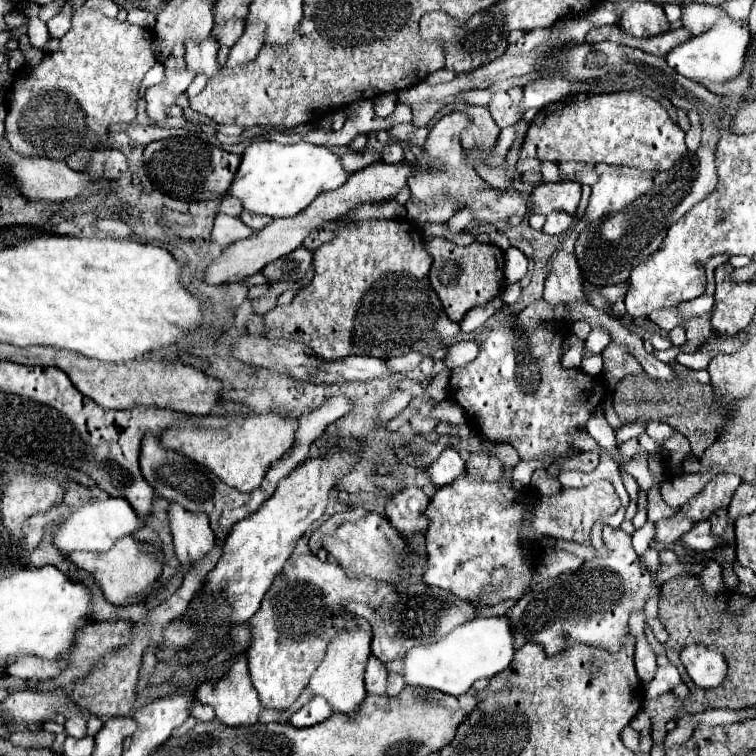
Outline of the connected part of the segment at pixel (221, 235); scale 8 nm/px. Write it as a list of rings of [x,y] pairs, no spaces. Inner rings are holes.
[[[217,214],[215,216],[215,226],[213,226],[213,232],[211,232],[211,240],[217,242],[221,248],[227,248],[229,244],[241,240],[241,238],[247,238],[253,230],[249,226],[245,226],[239,218],[233,218],[233,216],[227,216],[227,214]]]

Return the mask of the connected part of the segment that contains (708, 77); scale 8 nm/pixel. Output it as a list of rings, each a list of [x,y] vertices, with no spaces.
[[[723,16],[711,30],[707,30],[701,36],[695,36],[687,40],[685,44],[671,50],[667,56],[667,64],[681,76],[705,84],[705,82],[727,82],[741,74],[743,70],[743,58],[749,44],[749,28],[745,20],[735,20],[731,16]]]

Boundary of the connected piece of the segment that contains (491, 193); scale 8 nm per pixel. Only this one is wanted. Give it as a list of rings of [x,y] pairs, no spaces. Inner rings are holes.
[[[463,112],[445,114],[429,132],[427,142],[423,146],[423,156],[431,168],[425,168],[421,174],[415,174],[409,178],[409,188],[415,200],[421,202],[433,202],[433,198],[447,194],[455,202],[459,202],[463,208],[469,208],[475,216],[477,224],[493,224],[497,220],[509,220],[513,216],[525,216],[527,214],[527,200],[519,192],[501,192],[491,188],[485,180],[481,180],[475,172],[475,168],[465,164],[465,156],[461,150],[461,132],[469,126],[469,116]]]

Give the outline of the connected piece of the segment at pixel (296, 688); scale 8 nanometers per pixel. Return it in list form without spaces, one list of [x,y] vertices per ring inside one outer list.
[[[301,536],[295,542],[293,554],[287,560],[281,576],[277,576],[273,580],[271,588],[265,592],[261,608],[247,622],[249,628],[251,628],[251,646],[247,650],[249,674],[251,674],[251,682],[253,682],[255,690],[259,692],[261,704],[265,708],[285,710],[297,700],[301,690],[309,684],[311,674],[321,664],[329,642],[339,634],[339,630],[333,626],[333,620],[345,610],[345,606],[349,602],[363,602],[363,604],[367,604],[371,608],[379,608],[379,606],[385,606],[385,600],[387,600],[387,606],[395,606],[397,600],[399,600],[399,592],[395,590],[393,584],[369,582],[369,578],[349,578],[345,574],[345,570],[341,570],[341,566],[337,562],[321,562],[309,550],[309,544],[305,540],[305,536]]]

